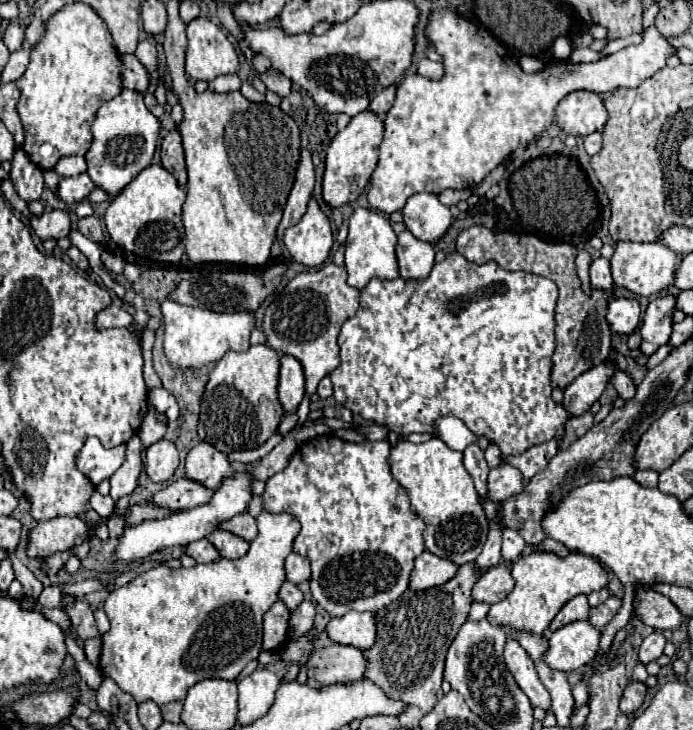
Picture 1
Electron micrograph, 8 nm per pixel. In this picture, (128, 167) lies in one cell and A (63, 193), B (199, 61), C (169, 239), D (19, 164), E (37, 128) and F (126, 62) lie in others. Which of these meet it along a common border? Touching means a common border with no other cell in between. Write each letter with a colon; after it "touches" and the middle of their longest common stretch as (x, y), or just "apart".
A: touches (90, 179)
B: apart
C: touches (132, 181)
D: apart
E: touches (94, 117)
F: touches (133, 89)

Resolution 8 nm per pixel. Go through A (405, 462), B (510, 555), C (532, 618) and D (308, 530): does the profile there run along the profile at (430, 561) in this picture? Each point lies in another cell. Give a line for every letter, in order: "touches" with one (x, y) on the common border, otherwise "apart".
A: touches (442, 557)
B: apart
C: apart
D: touches (412, 567)

